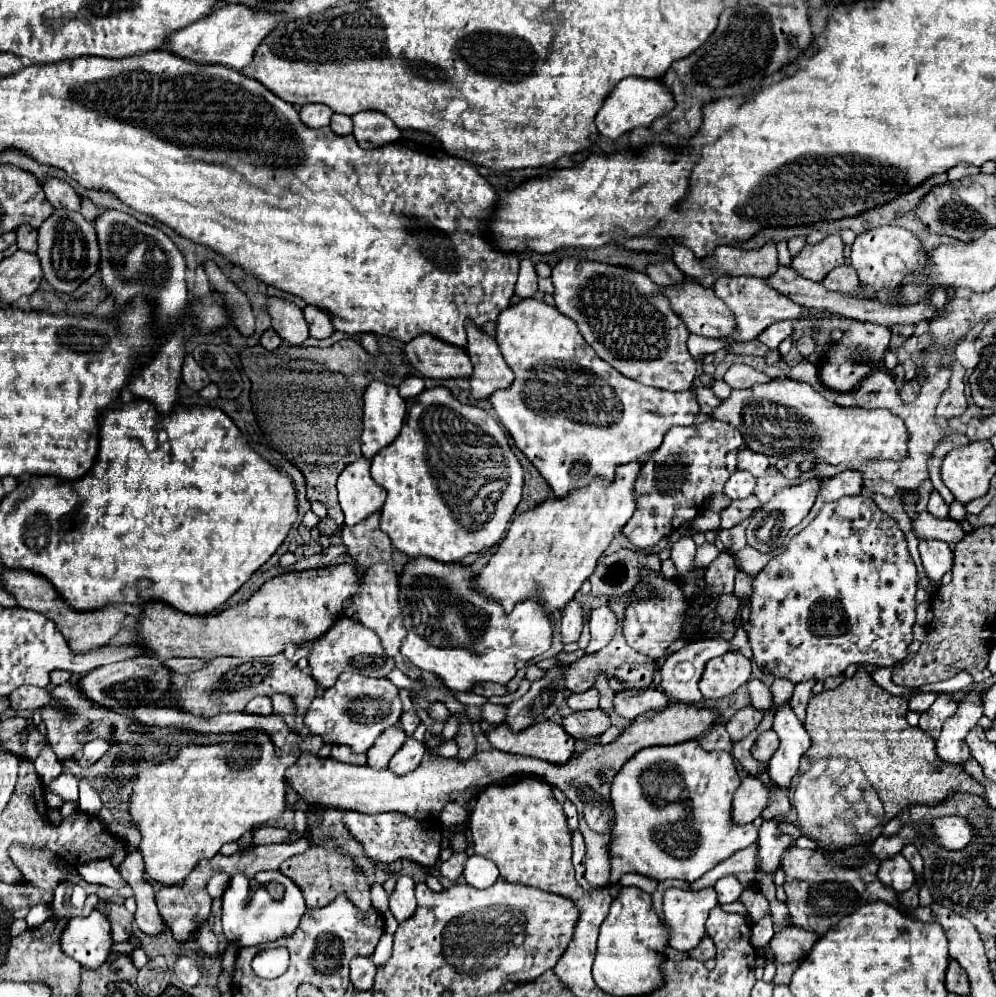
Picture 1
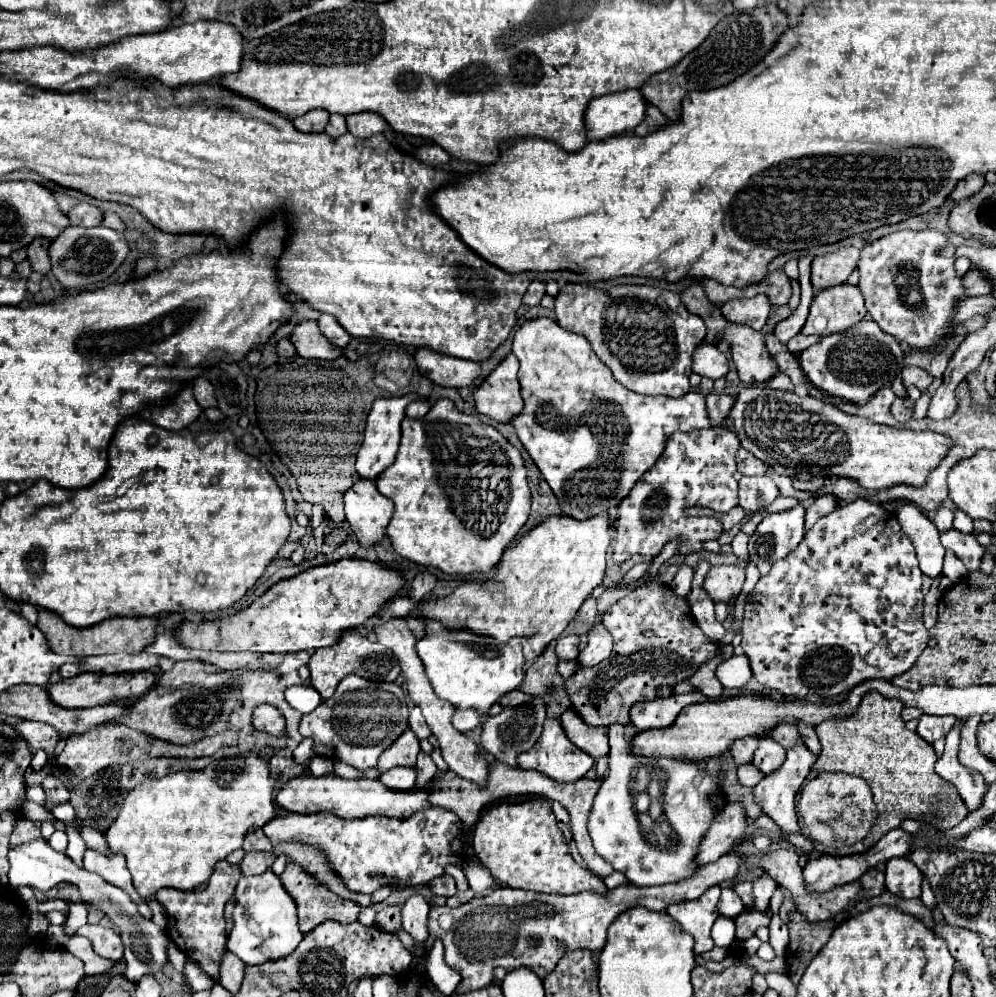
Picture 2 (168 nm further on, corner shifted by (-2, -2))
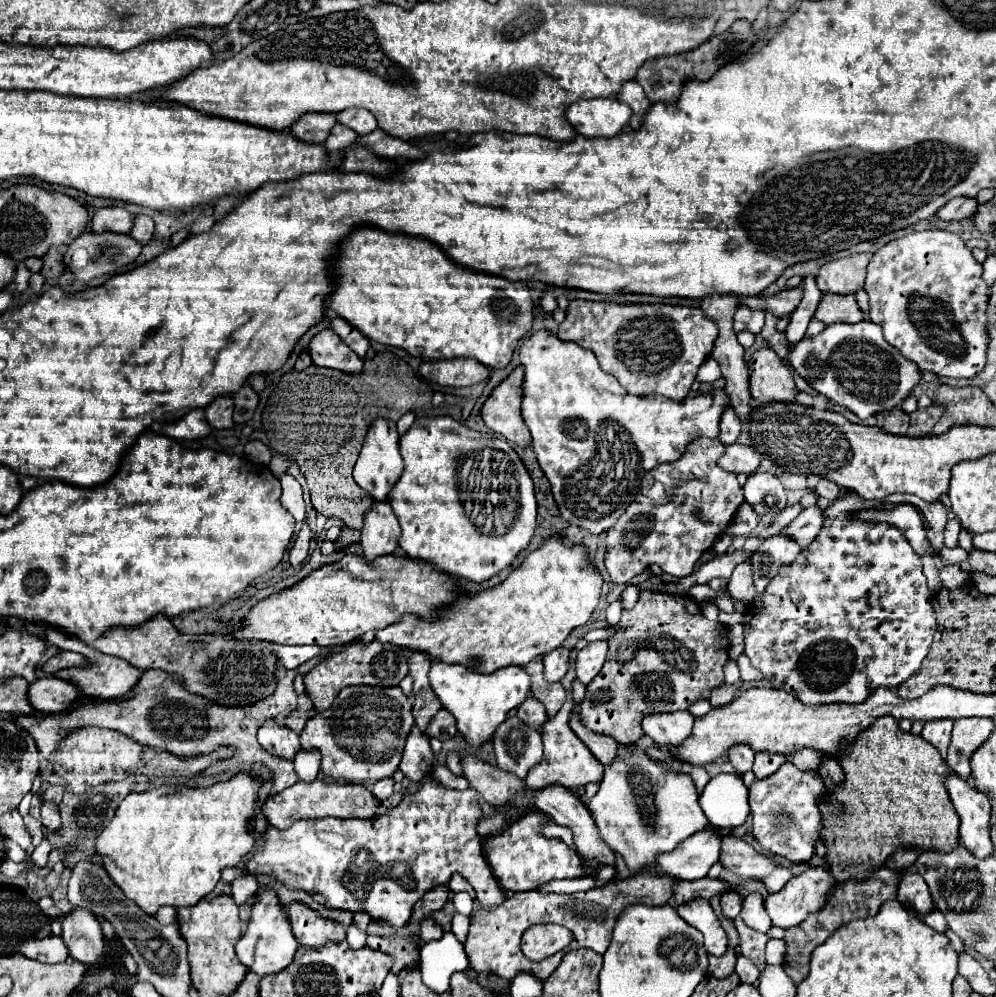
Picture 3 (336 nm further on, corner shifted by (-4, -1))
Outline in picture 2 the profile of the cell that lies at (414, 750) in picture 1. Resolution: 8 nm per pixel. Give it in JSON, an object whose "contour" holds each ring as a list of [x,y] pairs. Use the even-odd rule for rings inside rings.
{"contour":[[[392,768],[380,776],[380,780],[394,790],[410,790],[416,784],[418,768]]]}

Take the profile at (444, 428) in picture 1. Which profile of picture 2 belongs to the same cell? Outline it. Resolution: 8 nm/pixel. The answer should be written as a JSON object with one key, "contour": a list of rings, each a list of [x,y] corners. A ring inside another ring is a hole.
{"contour":[[[448,398],[436,400],[432,404],[432,408],[428,410],[428,414],[422,418],[404,418],[402,420],[400,450],[396,454],[394,464],[390,468],[386,468],[386,472],[382,472],[382,476],[378,476],[376,488],[394,502],[394,514],[388,524],[388,538],[390,538],[394,550],[406,560],[412,560],[426,568],[438,568],[446,574],[472,574],[472,572],[492,570],[500,562],[502,552],[512,544],[512,540],[516,538],[516,534],[520,532],[520,528],[524,526],[524,522],[528,520],[528,514],[530,514],[530,488],[528,488],[526,468],[524,468],[524,460],[522,460],[520,452],[494,426],[484,424],[478,416],[468,416],[468,414],[458,412],[454,402]]]}

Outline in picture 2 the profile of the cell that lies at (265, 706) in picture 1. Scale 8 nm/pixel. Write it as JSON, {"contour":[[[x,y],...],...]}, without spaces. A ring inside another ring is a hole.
{"contour":[[[260,704],[256,710],[254,710],[254,716],[252,716],[252,726],[256,730],[264,730],[264,732],[270,732],[274,736],[280,736],[286,732],[284,728],[284,716],[278,708],[270,706],[270,704]]]}

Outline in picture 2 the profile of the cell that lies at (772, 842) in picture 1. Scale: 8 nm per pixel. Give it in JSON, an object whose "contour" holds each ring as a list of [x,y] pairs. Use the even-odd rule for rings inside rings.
{"contour":[[[764,872],[760,878],[756,878],[754,880],[754,910],[764,912],[768,908],[768,902],[776,888],[778,888],[776,880],[768,872]]]}

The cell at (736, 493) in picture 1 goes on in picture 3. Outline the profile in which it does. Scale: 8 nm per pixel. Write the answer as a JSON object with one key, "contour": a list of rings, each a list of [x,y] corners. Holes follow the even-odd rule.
{"contour":[[[754,473],[744,485],[744,497],[758,515],[774,515],[786,507],[786,491],[778,477]]]}

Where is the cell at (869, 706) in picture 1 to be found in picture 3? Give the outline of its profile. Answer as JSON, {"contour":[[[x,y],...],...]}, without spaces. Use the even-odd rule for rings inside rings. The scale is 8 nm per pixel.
{"contour":[[[880,717],[868,731],[862,731],[858,735],[858,739],[854,741],[854,745],[848,745],[846,751],[842,751],[840,755],[840,765],[844,769],[844,783],[838,785],[832,793],[832,801],[836,797],[836,801],[844,807],[844,815],[840,815],[838,819],[824,819],[824,829],[822,829],[822,841],[826,843],[828,847],[828,855],[826,855],[826,861],[828,861],[828,867],[830,867],[830,873],[832,877],[838,881],[838,883],[846,883],[846,881],[864,881],[868,879],[868,875],[872,875],[872,869],[880,869],[884,867],[884,863],[898,851],[898,849],[922,849],[922,851],[940,851],[940,853],[948,853],[948,851],[954,851],[958,845],[960,845],[960,839],[958,839],[958,825],[960,825],[960,817],[956,815],[950,799],[948,799],[948,791],[944,787],[944,781],[950,777],[950,767],[946,765],[946,761],[940,757],[940,753],[930,745],[926,743],[922,737],[918,735],[912,735],[912,733],[902,733],[900,727],[898,727],[898,721],[892,719],[892,717]]]}

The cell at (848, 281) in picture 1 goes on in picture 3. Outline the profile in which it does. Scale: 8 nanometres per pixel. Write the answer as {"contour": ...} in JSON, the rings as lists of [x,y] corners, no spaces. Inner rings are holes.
{"contour":[[[822,295],[822,301],[818,305],[815,314],[818,321],[824,325],[834,323],[860,323],[864,319],[856,297],[852,295]]]}

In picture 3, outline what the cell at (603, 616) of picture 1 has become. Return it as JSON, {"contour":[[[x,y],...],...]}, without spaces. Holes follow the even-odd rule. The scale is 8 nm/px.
{"contour":[[[606,641],[588,643],[582,651],[578,651],[576,675],[584,685],[588,685],[600,673],[602,665],[604,665],[604,659],[606,659],[606,651],[608,651]]]}

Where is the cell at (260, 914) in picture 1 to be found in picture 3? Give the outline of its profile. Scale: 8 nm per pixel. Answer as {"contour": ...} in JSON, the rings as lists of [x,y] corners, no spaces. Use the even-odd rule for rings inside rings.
{"contour":[[[258,891],[258,901],[252,907],[252,917],[248,923],[248,931],[238,939],[236,943],[236,955],[242,965],[246,965],[256,975],[274,975],[276,971],[282,971],[292,963],[294,953],[298,949],[298,943],[290,931],[290,921],[284,913],[284,909],[278,903],[278,897],[274,891]]]}

